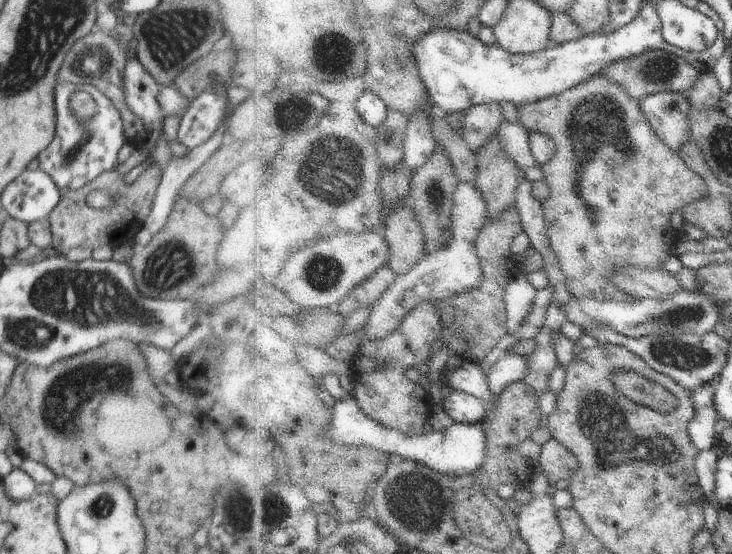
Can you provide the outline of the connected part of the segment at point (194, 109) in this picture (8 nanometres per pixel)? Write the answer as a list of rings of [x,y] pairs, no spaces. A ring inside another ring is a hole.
[[[226,87],[198,95],[183,114],[177,132],[177,141],[188,149],[196,148],[212,138],[214,130],[224,122],[228,100]]]

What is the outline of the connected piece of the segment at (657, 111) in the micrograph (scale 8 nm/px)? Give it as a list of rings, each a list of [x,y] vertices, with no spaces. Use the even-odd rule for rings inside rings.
[[[664,91],[643,101],[644,114],[660,138],[680,152],[692,138],[691,111],[694,106],[687,93]]]

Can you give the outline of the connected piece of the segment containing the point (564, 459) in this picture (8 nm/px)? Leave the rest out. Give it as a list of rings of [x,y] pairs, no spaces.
[[[554,438],[543,445],[539,462],[552,482],[558,482],[562,478],[572,479],[580,470],[578,456]]]

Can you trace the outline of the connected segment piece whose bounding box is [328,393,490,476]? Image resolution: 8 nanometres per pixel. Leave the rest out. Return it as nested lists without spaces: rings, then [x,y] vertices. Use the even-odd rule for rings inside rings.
[[[349,393],[346,399],[337,400],[333,411],[334,422],[328,430],[330,440],[346,446],[356,446],[356,448],[358,446],[372,446],[372,448],[378,448],[382,452],[390,452],[392,455],[416,460],[416,462],[426,464],[428,468],[442,472],[442,474],[448,474],[448,476],[470,476],[484,466],[488,456],[490,438],[486,438],[486,430],[484,430],[489,421],[487,416],[476,424],[455,422],[443,431],[433,431],[422,436],[408,436],[402,430],[388,428],[380,421],[369,417],[362,410],[358,400]]]

